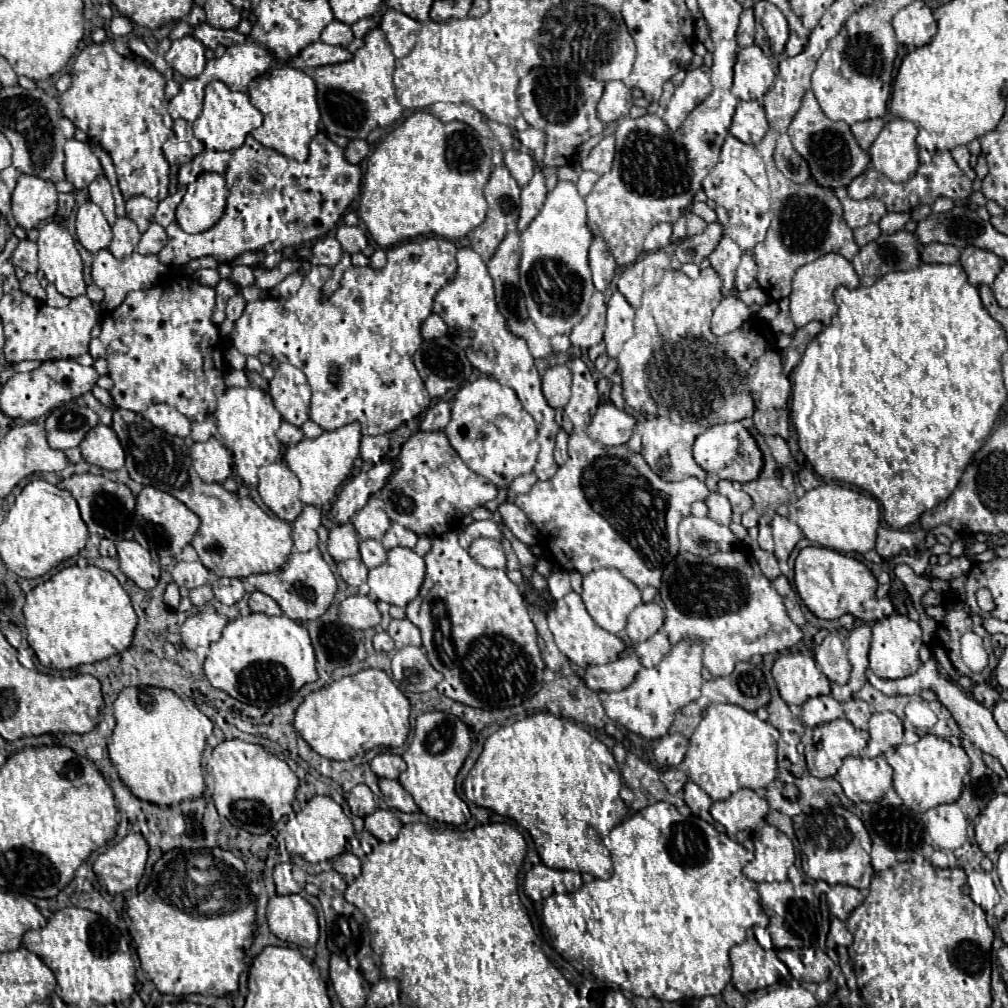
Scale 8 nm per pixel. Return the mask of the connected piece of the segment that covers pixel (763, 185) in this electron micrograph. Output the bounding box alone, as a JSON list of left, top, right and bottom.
[702,135,770,251]

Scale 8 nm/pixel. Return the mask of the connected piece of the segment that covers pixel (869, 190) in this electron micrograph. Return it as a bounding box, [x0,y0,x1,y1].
[848,151,972,213]

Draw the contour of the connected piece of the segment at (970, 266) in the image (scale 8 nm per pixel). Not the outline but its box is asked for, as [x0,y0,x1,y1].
[960,247,1002,287]

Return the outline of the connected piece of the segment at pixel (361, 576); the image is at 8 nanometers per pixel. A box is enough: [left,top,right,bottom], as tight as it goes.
[336,557,368,585]

